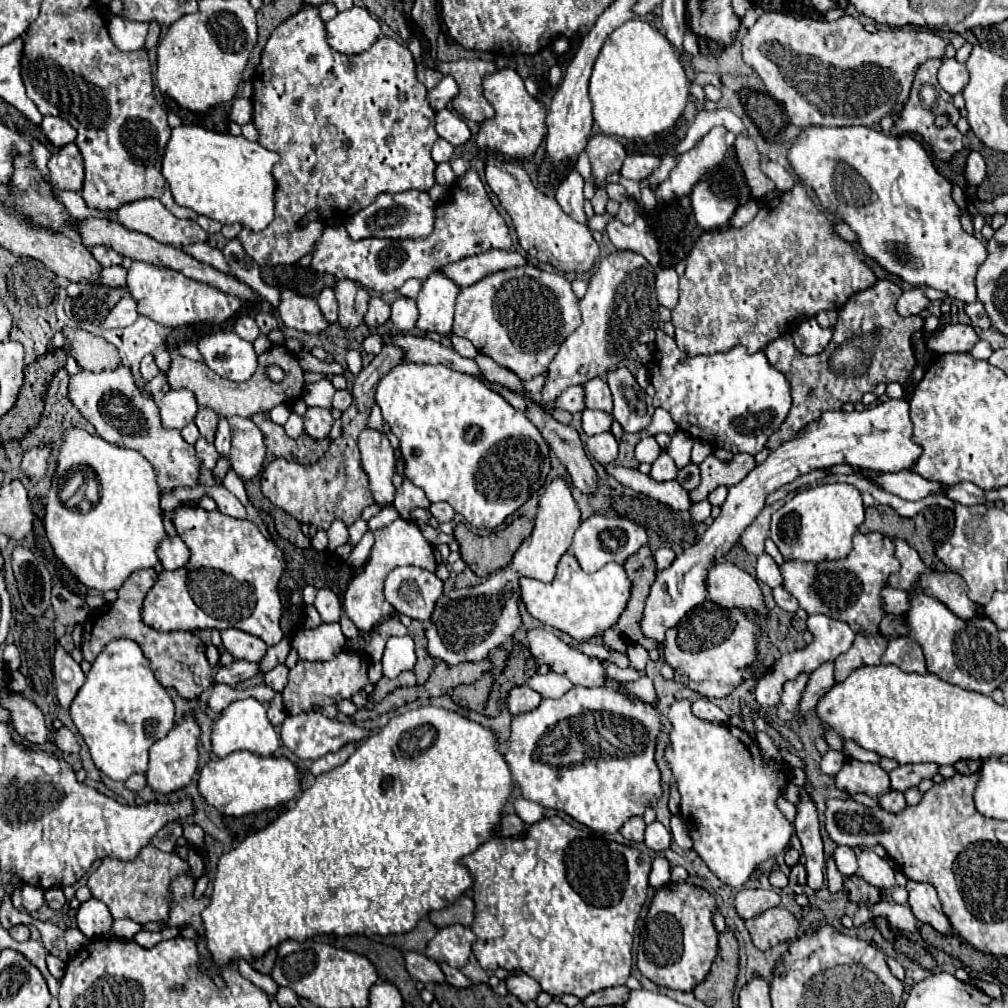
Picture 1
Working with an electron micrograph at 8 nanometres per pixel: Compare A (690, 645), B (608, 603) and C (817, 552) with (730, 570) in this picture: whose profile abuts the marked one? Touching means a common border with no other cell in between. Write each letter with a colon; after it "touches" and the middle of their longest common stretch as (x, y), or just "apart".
A: touches (727, 608)
B: apart
C: apart

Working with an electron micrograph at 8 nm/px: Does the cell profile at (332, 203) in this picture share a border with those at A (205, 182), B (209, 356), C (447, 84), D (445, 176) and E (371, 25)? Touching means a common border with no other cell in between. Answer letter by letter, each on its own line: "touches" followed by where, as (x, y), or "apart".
A: touches (274, 187)
B: apart
C: touches (428, 102)
D: touches (434, 174)
E: touches (342, 52)

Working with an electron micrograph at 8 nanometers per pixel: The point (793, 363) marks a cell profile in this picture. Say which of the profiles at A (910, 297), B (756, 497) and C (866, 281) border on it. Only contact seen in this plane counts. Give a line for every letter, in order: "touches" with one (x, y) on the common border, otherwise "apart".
A: touches (899, 313)
B: touches (804, 428)
C: touches (857, 292)

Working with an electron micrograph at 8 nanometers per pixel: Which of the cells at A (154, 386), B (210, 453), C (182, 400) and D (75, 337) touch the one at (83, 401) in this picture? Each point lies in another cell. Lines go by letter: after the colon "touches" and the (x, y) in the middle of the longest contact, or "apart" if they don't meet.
A: touches (144, 394)
B: touches (197, 457)
C: touches (161, 421)
D: touches (102, 370)

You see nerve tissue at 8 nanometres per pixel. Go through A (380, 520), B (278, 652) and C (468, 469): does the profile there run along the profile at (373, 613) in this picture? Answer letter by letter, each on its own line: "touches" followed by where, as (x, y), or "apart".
A: touches (387, 525)
B: apart
C: apart

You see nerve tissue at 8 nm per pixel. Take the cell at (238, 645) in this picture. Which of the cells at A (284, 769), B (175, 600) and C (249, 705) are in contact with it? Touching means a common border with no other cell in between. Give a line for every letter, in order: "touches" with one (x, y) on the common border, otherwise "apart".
A: apart
B: touches (247, 632)
C: apart

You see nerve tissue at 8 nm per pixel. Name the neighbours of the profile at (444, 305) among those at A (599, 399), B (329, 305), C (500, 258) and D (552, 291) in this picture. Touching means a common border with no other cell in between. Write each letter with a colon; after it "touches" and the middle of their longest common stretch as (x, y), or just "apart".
A: apart
B: apart
C: touches (449, 279)
D: touches (454, 310)

